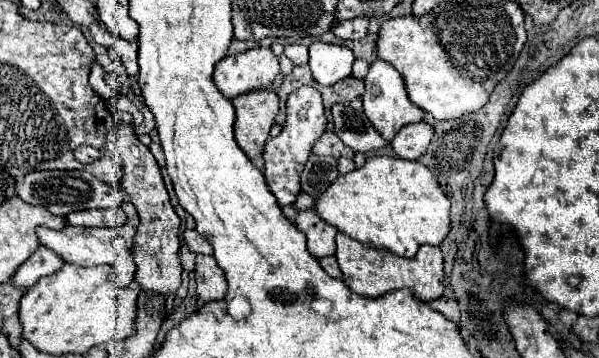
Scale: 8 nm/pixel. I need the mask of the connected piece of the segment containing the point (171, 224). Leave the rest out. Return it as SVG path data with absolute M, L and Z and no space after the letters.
M117 123L117 127L107 135L107 145L105 149L96 150L87 145L81 145L75 150L75 158L82 164L89 164L103 155L119 155L121 159L121 169L123 169L123 191L129 195L131 203L135 205L141 225L137 227L135 235L135 249L133 259L137 265L135 281L139 283L141 289L145 291L155 291L155 293L175 293L177 287L181 285L181 263L179 263L179 217L173 211L173 205L169 201L167 189L163 185L163 177L159 171L159 165L151 151L137 139L133 133L131 125Z

